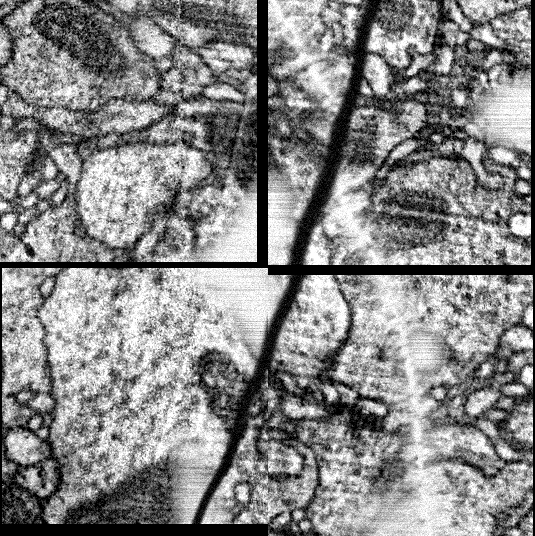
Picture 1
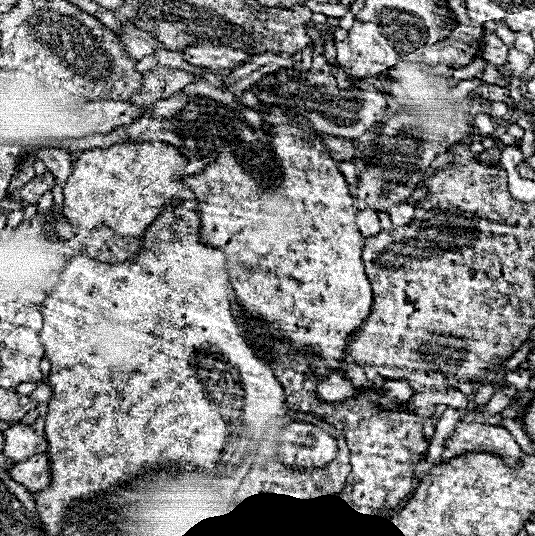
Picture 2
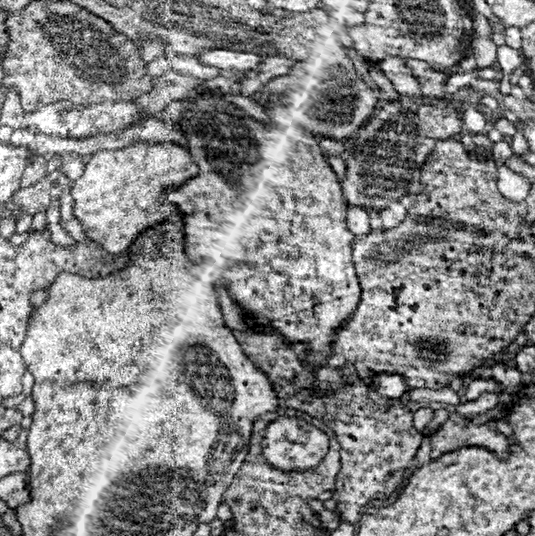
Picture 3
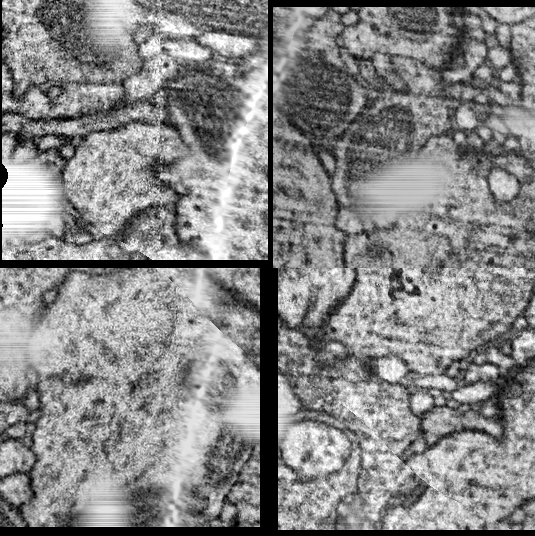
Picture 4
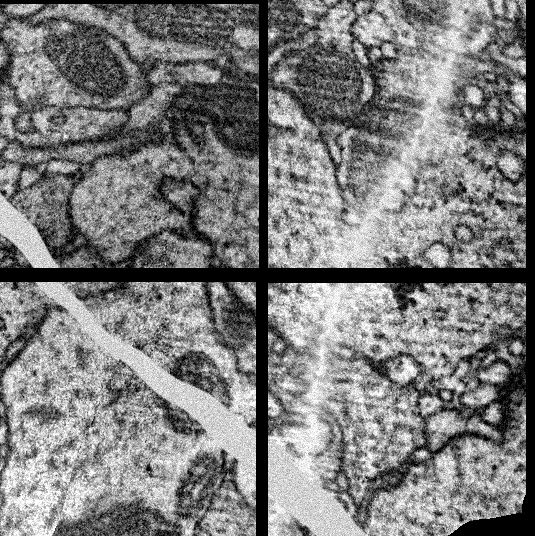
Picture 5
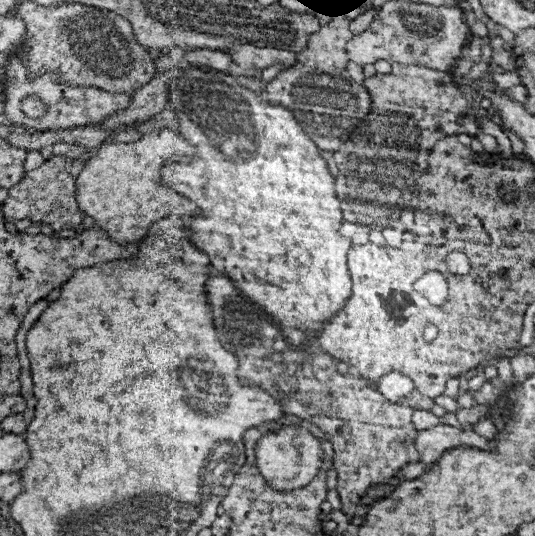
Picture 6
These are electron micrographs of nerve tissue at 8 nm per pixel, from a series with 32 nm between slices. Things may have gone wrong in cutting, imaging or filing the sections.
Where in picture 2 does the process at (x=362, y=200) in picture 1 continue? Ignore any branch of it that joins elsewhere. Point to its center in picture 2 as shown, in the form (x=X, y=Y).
(x=402, y=215)

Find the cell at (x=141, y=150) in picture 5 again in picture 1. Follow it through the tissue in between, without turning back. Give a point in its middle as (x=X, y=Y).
(x=122, y=185)

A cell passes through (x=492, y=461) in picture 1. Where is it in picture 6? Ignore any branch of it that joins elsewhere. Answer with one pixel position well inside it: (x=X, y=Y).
(x=434, y=443)

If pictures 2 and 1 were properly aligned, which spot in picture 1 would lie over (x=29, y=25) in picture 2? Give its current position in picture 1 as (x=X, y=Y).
(x=40, y=23)

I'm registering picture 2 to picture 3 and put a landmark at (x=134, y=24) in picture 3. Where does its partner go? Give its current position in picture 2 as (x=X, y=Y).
(x=125, y=21)

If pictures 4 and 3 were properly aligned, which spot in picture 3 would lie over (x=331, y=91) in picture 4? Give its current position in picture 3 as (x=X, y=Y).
(x=340, y=91)

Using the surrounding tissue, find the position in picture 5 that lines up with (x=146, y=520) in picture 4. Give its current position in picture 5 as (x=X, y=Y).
(x=121, y=532)

